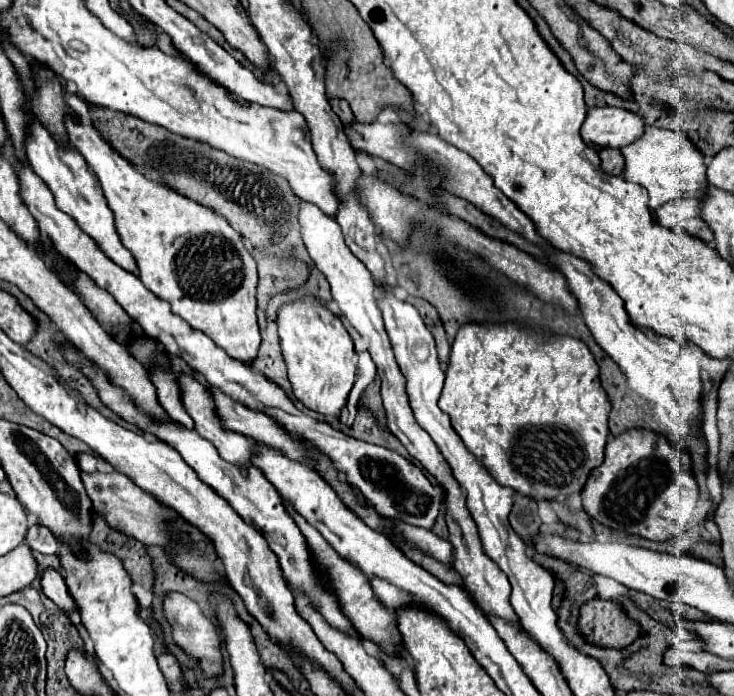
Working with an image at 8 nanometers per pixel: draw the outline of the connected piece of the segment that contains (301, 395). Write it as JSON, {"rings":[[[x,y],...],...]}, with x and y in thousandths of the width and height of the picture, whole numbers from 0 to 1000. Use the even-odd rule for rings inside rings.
{"rings":[[[416,427],[399,438],[386,438],[380,444],[377,467],[402,573],[426,593],[462,602],[475,562],[481,559],[486,530],[481,490],[473,473],[456,450],[426,427]]]}

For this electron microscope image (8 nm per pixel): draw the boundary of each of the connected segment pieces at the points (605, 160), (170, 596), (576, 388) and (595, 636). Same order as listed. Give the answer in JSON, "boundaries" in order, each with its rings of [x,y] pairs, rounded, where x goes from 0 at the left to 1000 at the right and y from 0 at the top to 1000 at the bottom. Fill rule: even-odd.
{"boundaries":[[[[819,214],[816,217],[819,243],[830,251],[846,251],[849,249],[849,228],[843,214]]],[[[228,852],[222,858],[222,881],[225,881],[225,889],[233,898],[233,912],[236,912],[238,927],[271,953],[277,973],[282,973],[282,976],[301,973],[301,967],[304,967],[301,924],[304,921],[301,921],[301,912],[298,912],[298,901],[271,875],[271,869],[263,861],[257,861],[249,852]]],[[[688,464],[680,470],[677,467],[634,467],[631,473],[623,476],[623,484],[617,490],[617,501],[614,501],[614,513],[612,513],[612,530],[609,530],[604,565],[598,573],[598,585],[614,599],[617,616],[631,631],[634,642],[677,688],[677,694],[685,700],[696,700],[702,708],[718,711],[723,717],[767,720],[778,708],[792,705],[802,680],[822,665],[822,648],[824,648],[824,636],[827,636],[827,625],[830,625],[827,596],[832,591],[832,582],[830,582],[830,573],[827,573],[827,568],[816,550],[813,522],[811,522],[808,510],[802,507],[800,496],[789,487],[781,487],[781,484],[748,484],[748,487],[743,487],[740,478],[707,473],[699,464]]],[[[805,861],[792,872],[786,901],[800,924],[827,932],[849,932],[871,912],[868,895],[854,889],[841,866],[816,861]]]]}

